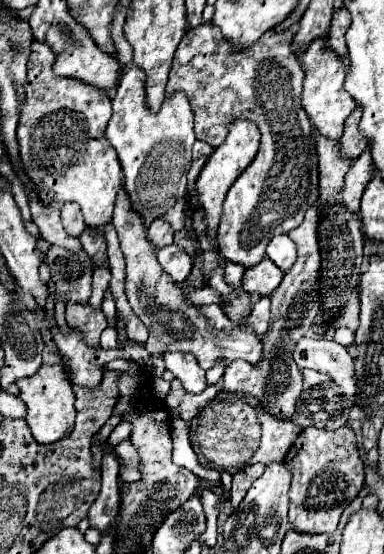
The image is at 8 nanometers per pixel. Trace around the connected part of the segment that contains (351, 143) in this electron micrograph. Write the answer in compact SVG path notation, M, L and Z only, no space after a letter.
M356 107L352 111L352 115L346 119L344 123L344 135L340 137L340 145L342 145L342 153L356 159L366 147L368 147L368 139L364 139L364 135L360 135L358 131L358 123L360 123L362 111L360 107Z

